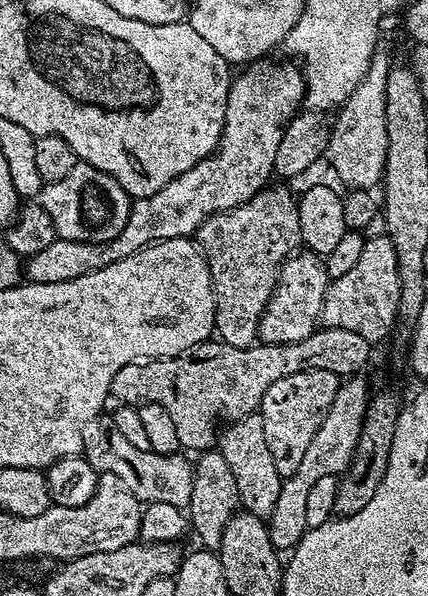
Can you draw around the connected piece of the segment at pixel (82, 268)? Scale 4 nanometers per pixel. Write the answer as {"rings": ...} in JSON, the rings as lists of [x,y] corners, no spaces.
{"rings":[[[258,60],[249,64],[243,70],[245,73],[237,72],[233,76],[232,84],[228,87],[226,119],[220,145],[215,153],[194,163],[190,171],[182,171],[182,175],[170,179],[162,191],[154,191],[154,195],[149,197],[135,198],[128,206],[126,225],[113,241],[95,245],[57,237],[50,247],[42,247],[42,251],[27,258],[27,280],[37,285],[78,279],[118,259],[126,259],[126,255],[142,251],[153,241],[191,238],[210,215],[225,213],[258,195],[273,176],[278,145],[292,118],[304,105],[306,88],[299,64],[279,65],[270,60]]]}

